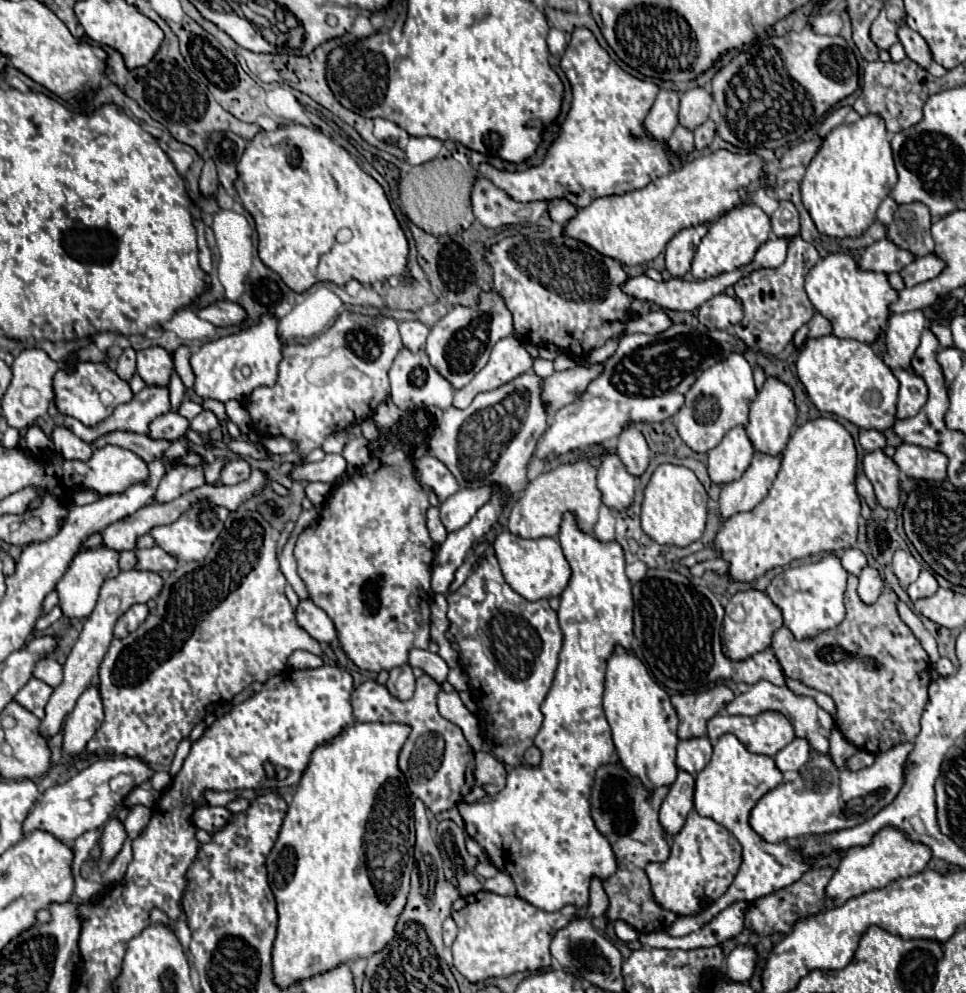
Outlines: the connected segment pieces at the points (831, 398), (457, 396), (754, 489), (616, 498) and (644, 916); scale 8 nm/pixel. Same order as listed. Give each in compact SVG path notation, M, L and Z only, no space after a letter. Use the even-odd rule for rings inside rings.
M834 335L810 339L800 349L796 365L798 377L818 411L834 413L860 429L878 429L880 433L892 429L896 423L898 379L870 345Z
M510 335L494 345L488 365L464 389L454 391L454 407L466 409L478 393L498 389L500 385L512 381L522 373L528 373L530 369L532 357L526 353L524 345Z
M754 453L754 459L746 473L728 485L720 487L720 499L718 499L718 513L720 519L728 519L742 511L752 511L766 495L776 479L776 473L780 469L782 457L770 457L764 453Z
M606 455L598 469L598 489L602 491L602 503L608 509L628 509L634 499L636 479L626 471L618 455Z
M602 765L596 773L596 781L594 781L594 787L592 787L592 817L594 817L594 823L598 827L598 831L610 841L614 853L616 853L616 859L618 859L618 869L616 873L604 881L604 891L608 895L608 909L606 909L606 917L610 921L626 921L630 927L634 927L638 933L652 933L652 931L668 931L670 925L674 923L674 919L678 917L676 913L672 911L666 911L666 909L660 909L650 893L650 883L648 883L648 877L644 873L644 867L652 861L666 861L668 855L670 855L670 845L662 833L662 827L660 827L660 821L658 821L658 811L660 811L660 805L664 801L668 793L668 787L658 787L652 791L652 797L650 793L642 787L642 783L628 775L628 771L622 767L622 765Z

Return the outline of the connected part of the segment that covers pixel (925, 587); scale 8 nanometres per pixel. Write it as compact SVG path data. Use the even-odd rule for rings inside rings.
M922 571L918 575L918 579L914 583L910 583L908 589L906 589L906 593L910 595L912 601L922 599L922 597L930 597L936 591L938 591L938 583L936 583L936 579L934 579L934 575L930 571Z

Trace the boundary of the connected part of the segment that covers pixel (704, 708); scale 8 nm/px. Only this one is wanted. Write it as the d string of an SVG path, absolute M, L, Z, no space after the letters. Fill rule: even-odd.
M716 685L704 693L678 693L672 697L672 705L678 713L678 737L694 739L706 735L706 723L718 715L728 701L734 699L734 693L726 685Z

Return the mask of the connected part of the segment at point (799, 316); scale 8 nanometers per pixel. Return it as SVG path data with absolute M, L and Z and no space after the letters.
M790 237L786 261L778 269L756 269L734 283L734 295L744 311L744 319L734 327L734 333L748 345L748 349L778 355L792 341L792 335L810 321L814 307L804 291L804 277L820 259L810 243L800 237Z

